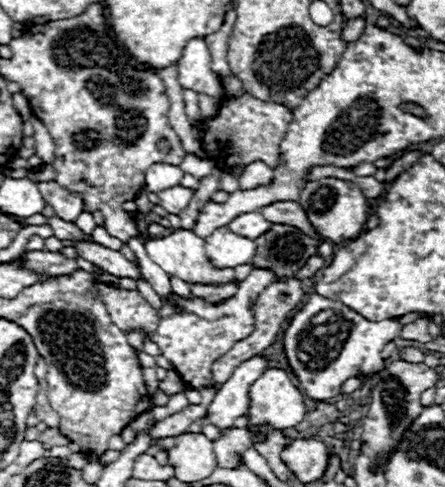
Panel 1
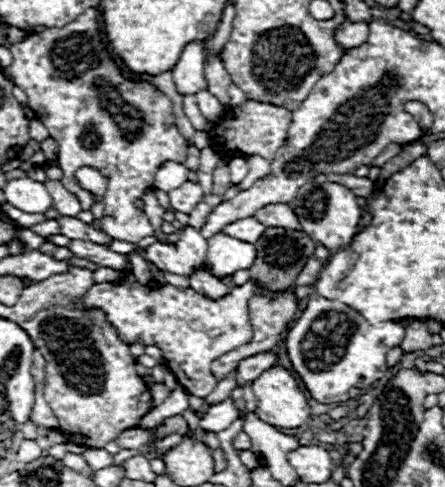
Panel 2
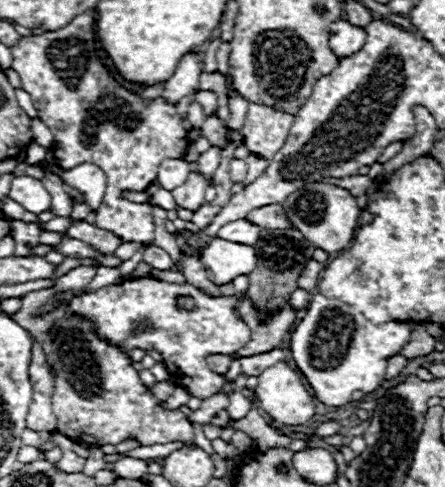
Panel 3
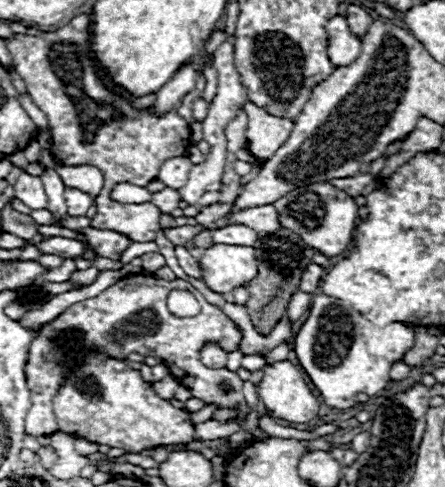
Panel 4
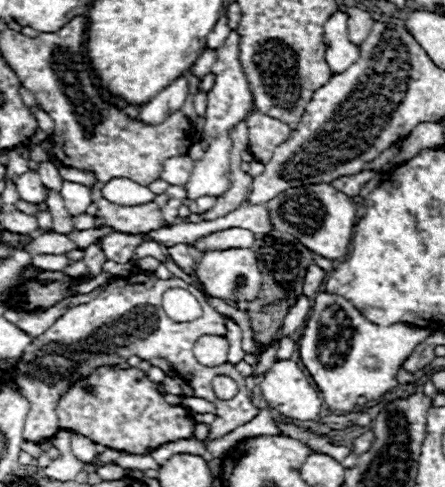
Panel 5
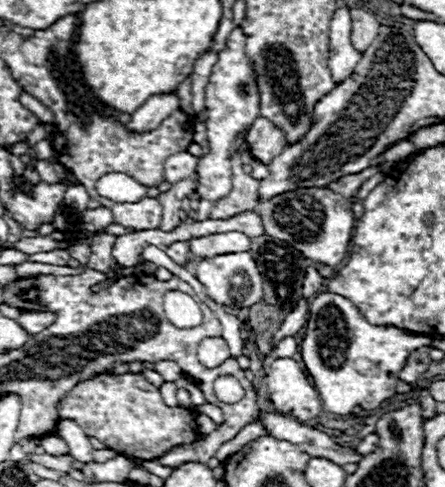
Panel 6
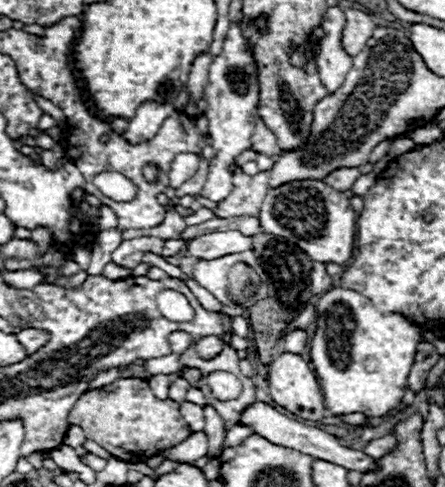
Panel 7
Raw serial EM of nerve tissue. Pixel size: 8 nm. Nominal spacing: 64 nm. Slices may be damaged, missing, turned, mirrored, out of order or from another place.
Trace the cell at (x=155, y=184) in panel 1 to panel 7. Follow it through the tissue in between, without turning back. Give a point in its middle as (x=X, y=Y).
(x=183, y=168)

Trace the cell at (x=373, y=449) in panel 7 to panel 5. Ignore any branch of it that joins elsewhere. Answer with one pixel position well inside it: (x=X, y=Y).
(x=362, y=444)

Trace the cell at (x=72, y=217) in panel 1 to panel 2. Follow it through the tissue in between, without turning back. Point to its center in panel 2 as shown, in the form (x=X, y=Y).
(x=67, y=205)

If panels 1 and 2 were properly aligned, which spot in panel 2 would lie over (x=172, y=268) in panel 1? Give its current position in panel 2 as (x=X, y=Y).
(x=175, y=267)

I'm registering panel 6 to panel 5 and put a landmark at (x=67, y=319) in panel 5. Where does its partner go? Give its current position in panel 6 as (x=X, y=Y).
(x=69, y=314)

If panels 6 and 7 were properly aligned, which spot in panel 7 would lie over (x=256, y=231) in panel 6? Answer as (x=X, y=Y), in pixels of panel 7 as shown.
(x=260, y=227)

